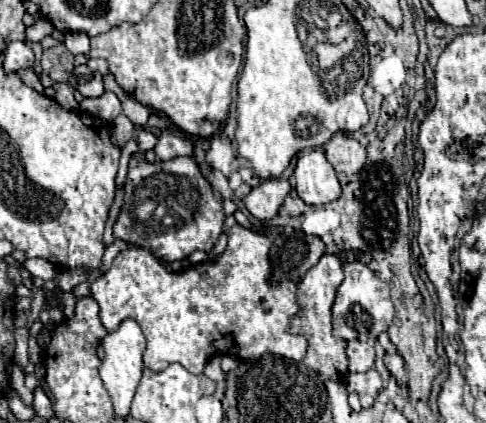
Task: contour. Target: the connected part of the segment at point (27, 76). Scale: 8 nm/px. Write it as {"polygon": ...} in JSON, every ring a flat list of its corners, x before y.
{"polygon":[[26,69,26,71,20,71,18,75,20,75,20,79,22,79,22,81,24,81,28,87,32,87,34,91,38,91,38,93,42,93,42,91,44,91,42,83,38,81,38,77,36,77,32,71,28,71,28,69]]}

